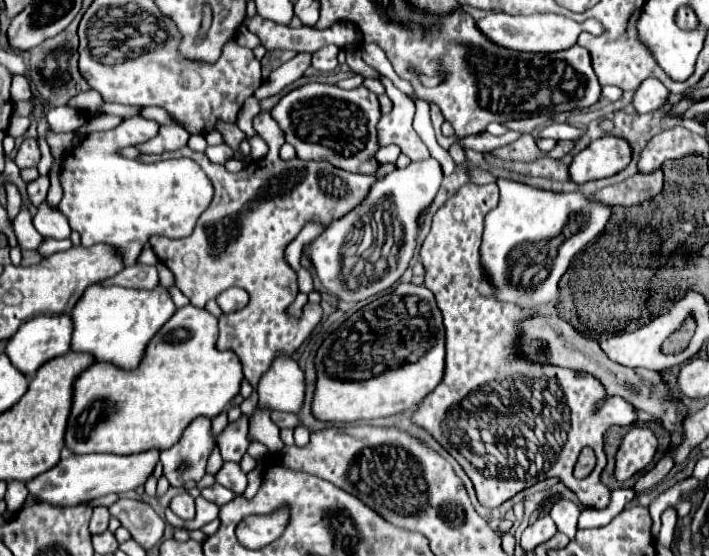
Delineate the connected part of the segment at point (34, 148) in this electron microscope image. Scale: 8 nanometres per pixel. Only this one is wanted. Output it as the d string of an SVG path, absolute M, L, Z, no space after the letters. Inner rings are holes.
M24 137L18 155L16 155L16 165L20 169L24 167L36 167L40 161L40 149L38 149L38 139L36 137Z

